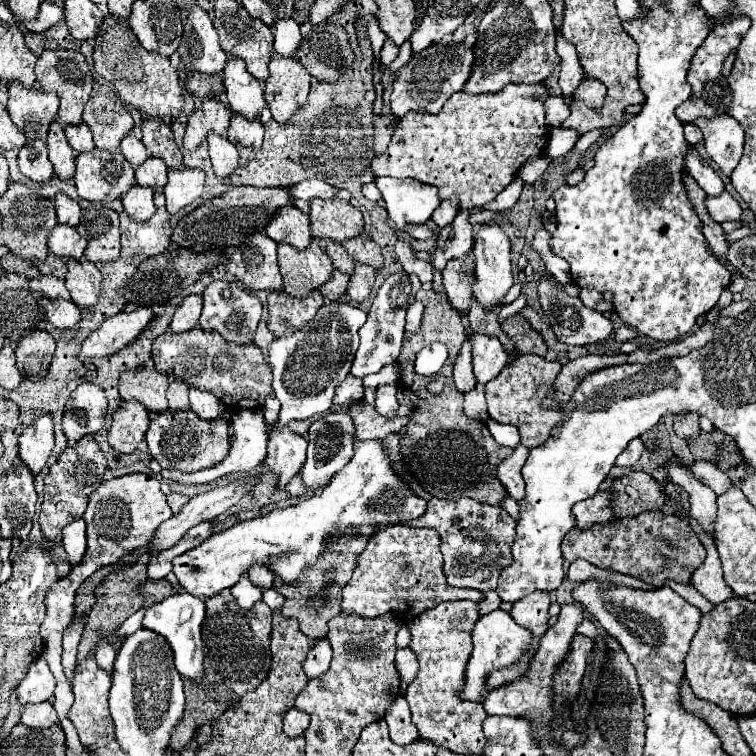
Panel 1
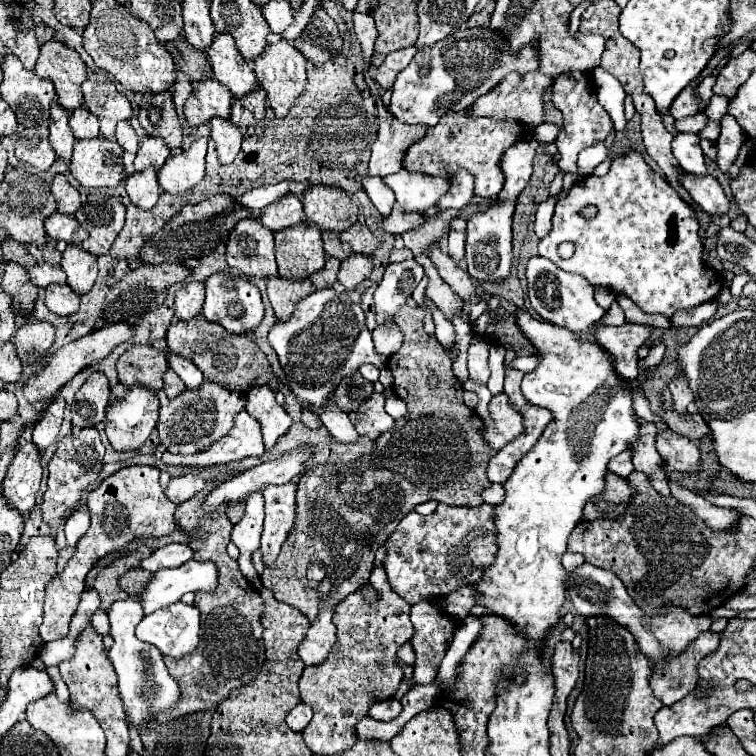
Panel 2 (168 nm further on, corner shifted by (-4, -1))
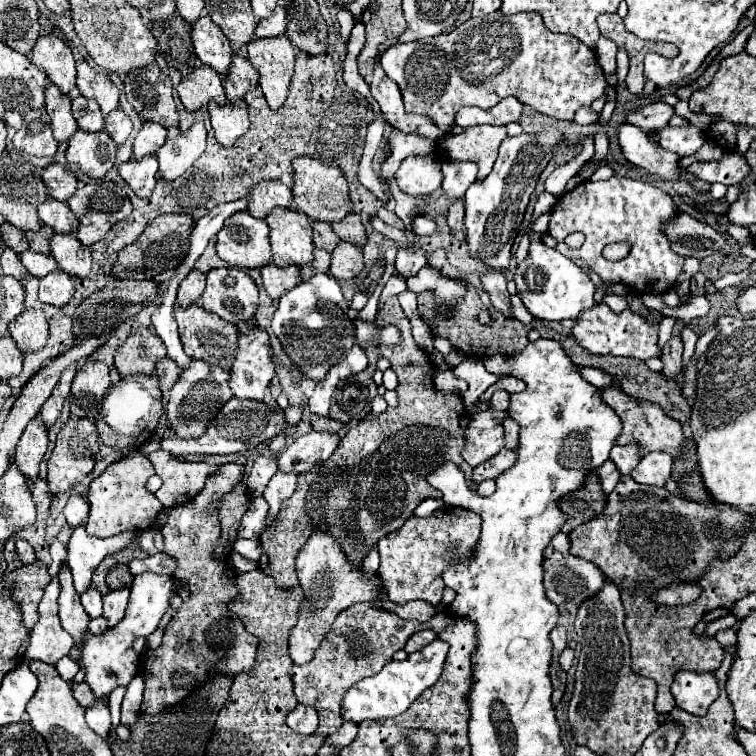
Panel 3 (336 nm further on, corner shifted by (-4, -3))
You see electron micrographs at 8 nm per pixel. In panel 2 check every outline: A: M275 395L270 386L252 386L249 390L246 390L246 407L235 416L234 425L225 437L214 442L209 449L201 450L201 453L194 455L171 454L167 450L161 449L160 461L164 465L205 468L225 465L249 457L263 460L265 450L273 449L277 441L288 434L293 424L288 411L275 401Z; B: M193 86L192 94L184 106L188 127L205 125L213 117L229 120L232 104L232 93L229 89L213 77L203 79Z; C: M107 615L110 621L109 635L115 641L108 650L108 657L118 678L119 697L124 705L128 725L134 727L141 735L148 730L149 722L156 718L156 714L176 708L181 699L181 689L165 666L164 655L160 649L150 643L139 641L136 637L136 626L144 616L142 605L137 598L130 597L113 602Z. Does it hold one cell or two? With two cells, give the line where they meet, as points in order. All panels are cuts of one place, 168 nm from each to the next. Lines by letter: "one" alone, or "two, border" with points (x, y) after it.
A: two, border (244, 407), (258, 423), (261, 440), (266, 448)
B: one
C: one

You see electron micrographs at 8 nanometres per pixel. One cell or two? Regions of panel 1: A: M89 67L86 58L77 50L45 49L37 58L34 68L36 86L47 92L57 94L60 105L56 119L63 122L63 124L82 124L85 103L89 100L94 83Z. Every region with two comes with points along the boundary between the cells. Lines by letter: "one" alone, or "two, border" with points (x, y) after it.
A: one

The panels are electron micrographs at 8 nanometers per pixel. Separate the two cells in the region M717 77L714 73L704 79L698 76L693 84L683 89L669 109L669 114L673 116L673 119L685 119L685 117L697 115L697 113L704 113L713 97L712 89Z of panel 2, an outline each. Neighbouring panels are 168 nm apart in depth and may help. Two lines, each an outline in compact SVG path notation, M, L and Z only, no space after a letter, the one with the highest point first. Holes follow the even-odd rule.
M714 73L709 74L704 79L702 79L701 83L694 88L695 95L700 97L701 101L705 103L705 108L710 103L711 98L713 97L714 91L712 91L714 83L716 83L717 77Z
M698 76L694 83L683 89L679 97L673 101L671 109L669 109L669 114L673 116L673 119L685 119L685 117L697 115L697 113L704 113L705 103L695 95L694 90L701 81L702 78Z

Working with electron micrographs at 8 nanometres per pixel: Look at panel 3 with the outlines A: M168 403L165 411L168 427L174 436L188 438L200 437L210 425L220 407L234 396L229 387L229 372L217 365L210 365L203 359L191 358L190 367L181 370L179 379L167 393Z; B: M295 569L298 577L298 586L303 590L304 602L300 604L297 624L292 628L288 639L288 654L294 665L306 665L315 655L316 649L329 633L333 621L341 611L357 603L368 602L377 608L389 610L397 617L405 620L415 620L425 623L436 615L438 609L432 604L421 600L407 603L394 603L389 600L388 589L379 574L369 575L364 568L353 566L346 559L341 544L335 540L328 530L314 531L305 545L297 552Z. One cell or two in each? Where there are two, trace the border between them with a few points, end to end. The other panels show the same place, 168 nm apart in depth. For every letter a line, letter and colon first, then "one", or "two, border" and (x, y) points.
A: one
B: one

